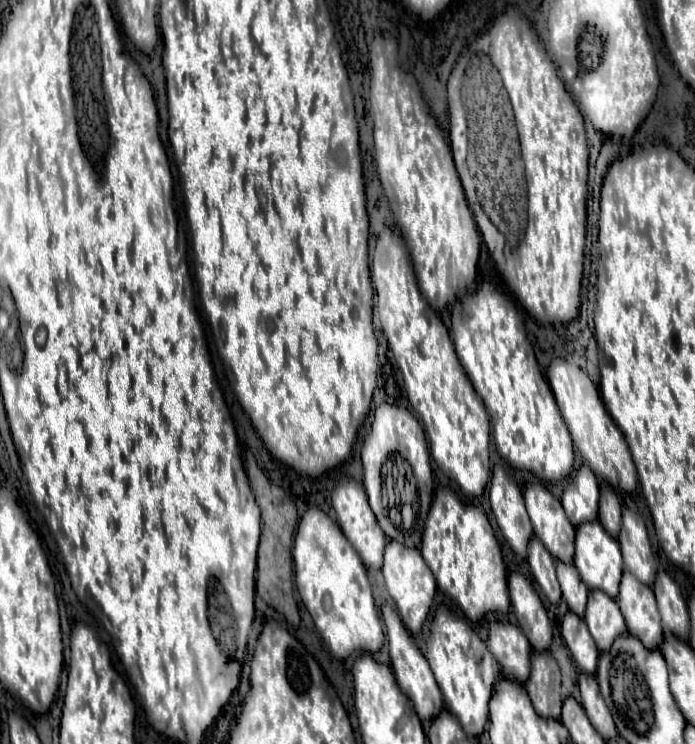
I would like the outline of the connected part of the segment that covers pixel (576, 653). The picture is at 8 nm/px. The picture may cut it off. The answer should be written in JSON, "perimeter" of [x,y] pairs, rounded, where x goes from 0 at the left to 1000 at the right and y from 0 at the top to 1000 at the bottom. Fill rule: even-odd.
{"perimeter":[[[816,821],[810,829],[810,837],[807,837],[807,853],[822,875],[827,894],[839,905],[856,905],[862,872],[845,845],[845,837],[824,821]]]}

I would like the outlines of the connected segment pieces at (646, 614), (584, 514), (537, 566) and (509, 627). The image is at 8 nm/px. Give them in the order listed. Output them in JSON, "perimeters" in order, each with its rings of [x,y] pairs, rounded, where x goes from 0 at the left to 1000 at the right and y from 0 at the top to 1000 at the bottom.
{"perimeters":[[[[899,767],[888,810],[902,835],[902,848],[917,853],[928,870],[948,870],[954,859],[954,840],[940,792],[922,784],[911,770]]],[[[839,625],[827,644],[816,652],[807,665],[807,676],[819,700],[830,708],[847,698],[859,698],[859,679],[862,679],[862,649],[853,633]]],[[[767,719],[761,727],[761,741],[758,741],[758,754],[764,762],[764,773],[778,789],[778,794],[787,800],[793,810],[807,808],[807,789],[799,773],[799,751],[790,746],[784,733]]],[[[721,835],[706,837],[701,867],[732,910],[747,918],[758,915],[764,867],[744,840]]]]}

